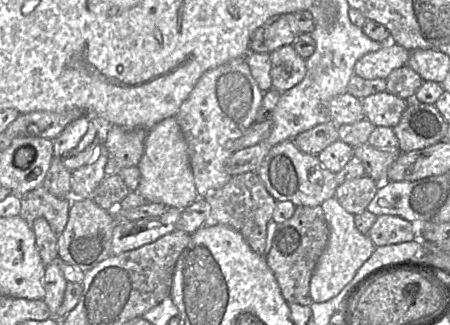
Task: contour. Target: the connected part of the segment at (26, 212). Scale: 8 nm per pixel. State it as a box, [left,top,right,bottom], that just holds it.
[19,185,72,236]

